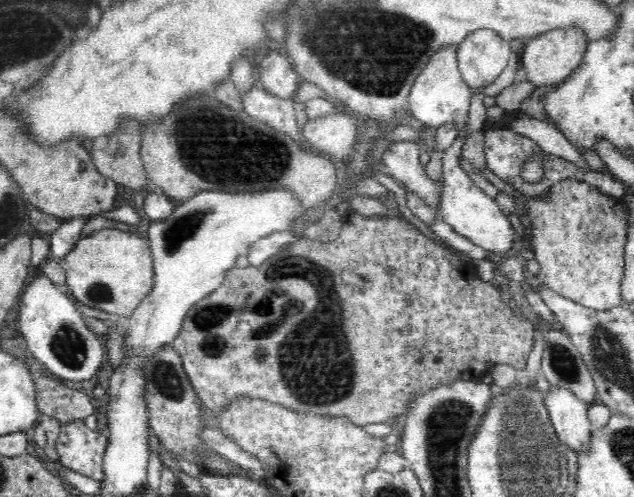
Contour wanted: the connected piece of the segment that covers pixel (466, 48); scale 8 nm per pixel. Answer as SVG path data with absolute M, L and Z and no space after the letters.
M491 29L468 33L464 41L457 44L457 64L462 79L471 88L492 83L508 65L512 53L509 42Z

